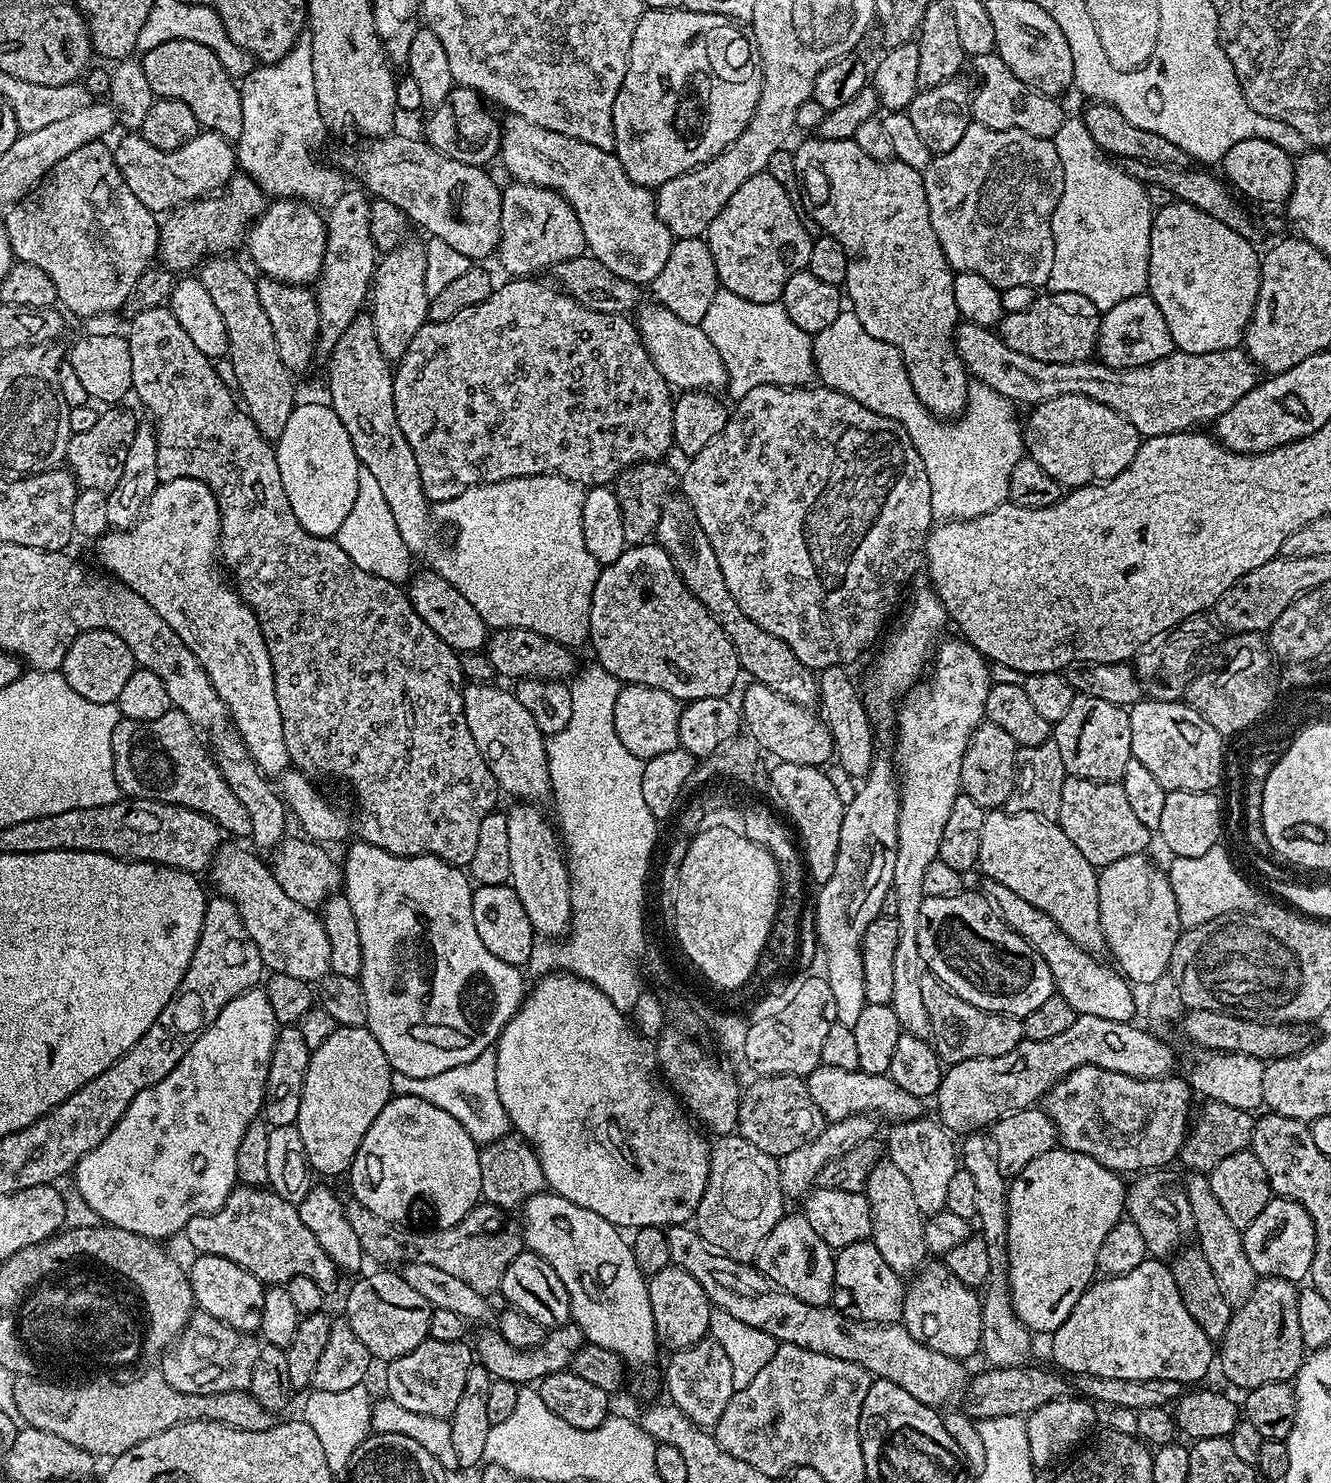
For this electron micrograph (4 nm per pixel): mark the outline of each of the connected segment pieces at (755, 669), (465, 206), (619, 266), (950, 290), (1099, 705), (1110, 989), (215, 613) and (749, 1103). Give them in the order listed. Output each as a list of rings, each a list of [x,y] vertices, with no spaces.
[[[683,498],[665,499],[660,508],[660,517],[656,526],[655,543],[670,554],[682,582],[692,591],[694,598],[706,606],[706,610],[722,626],[726,638],[736,651],[736,657],[740,660],[740,667],[745,673],[752,675],[751,679],[757,684],[764,684],[770,690],[782,694],[790,702],[800,704],[803,708],[812,708],[819,701],[820,686],[818,676],[813,669],[806,667],[798,658],[794,658],[794,650],[786,646],[774,634],[762,630],[754,618],[746,618],[742,606],[726,590],[726,582],[722,578],[722,572],[718,570],[718,560],[714,558],[714,550],[702,534],[702,526],[698,526],[698,520],[688,501]]]
[[[393,134],[383,139],[372,138],[365,148],[348,148],[340,156],[339,167],[349,177],[357,180],[359,187],[369,197],[394,202],[413,225],[425,228],[436,240],[441,240],[452,252],[465,256],[468,262],[484,262],[488,255],[500,246],[500,193],[501,185],[495,184],[481,166],[470,166],[466,162],[452,160],[432,147],[427,139],[415,140],[412,136]]]
[[[509,115],[502,124],[502,135],[500,137],[500,151],[498,153],[499,163],[504,163],[504,168],[509,172],[513,181],[521,184],[533,184],[539,188],[551,188],[562,198],[566,198],[566,202],[574,210],[574,214],[578,214],[578,222],[582,226],[582,234],[587,251],[591,255],[598,258],[598,262],[602,262],[602,266],[610,266],[610,270],[614,270],[614,274],[618,274],[618,278],[626,278],[630,282],[641,286],[651,285],[654,278],[658,278],[658,273],[662,271],[662,266],[666,266],[666,258],[670,258],[670,250],[674,243],[672,232],[660,219],[656,217],[656,198],[649,189],[643,188],[641,184],[635,184],[626,174],[626,170],[622,170],[620,160],[616,157],[615,152],[607,152],[598,146],[590,146],[590,142],[582,142],[578,138],[566,138],[566,134],[558,134],[554,130],[546,130],[542,126],[534,126],[534,122],[526,122],[526,118],[521,116]]]
[[[813,138],[813,140],[802,141],[797,148],[794,148],[794,170],[796,171],[799,187],[802,192],[804,188],[809,202],[812,203],[806,209],[807,215],[815,218],[821,233],[838,238],[838,242],[842,242],[842,250],[846,250],[848,265],[846,266],[846,278],[843,283],[843,287],[846,289],[846,300],[847,303],[848,300],[852,303],[849,304],[850,310],[858,318],[858,322],[862,322],[866,334],[874,334],[874,338],[878,338],[882,342],[894,346],[894,350],[898,350],[898,354],[904,359],[906,374],[910,378],[910,386],[914,390],[918,402],[922,402],[922,406],[926,411],[937,418],[959,417],[964,410],[965,401],[968,400],[968,386],[970,383],[968,369],[964,367],[964,363],[960,361],[960,356],[956,353],[956,341],[954,339],[956,326],[961,323],[962,317],[958,310],[958,302],[954,302],[953,270],[946,262],[946,254],[942,254],[942,246],[938,246],[934,226],[930,226],[930,210],[926,206],[926,190],[924,189],[924,177],[921,169],[906,166],[902,161],[895,158],[887,161],[887,163],[870,158],[870,154],[864,153],[862,146],[858,146],[855,139],[822,140]]]
[[[1076,695],[1066,714],[1055,721],[1054,739],[1062,754],[1062,766],[1066,766],[1069,776],[1103,784],[1119,782],[1126,770],[1126,762],[1133,759],[1128,708],[1119,708],[1114,702],[1102,698]]]
[[[987,878],[981,881],[978,885],[979,891],[991,902],[1006,926],[1010,926],[1014,934],[1026,938],[1026,942],[1030,942],[1030,946],[1034,946],[1034,950],[1042,954],[1046,966],[1050,966],[1055,991],[1066,998],[1066,1002],[1070,1002],[1077,1016],[1094,1014],[1098,1018],[1110,1018],[1110,1022],[1129,1022],[1133,1019],[1132,1015],[1136,1012],[1133,985],[1111,963],[1103,964],[1093,953],[1078,947],[1056,925],[1054,918],[1038,910],[1038,906],[1030,906],[1026,898],[1018,898],[1018,894],[1014,894],[1014,890],[1007,886],[1002,886],[1002,882]]]
[[[182,477],[165,480],[158,485],[154,490],[154,494],[150,494],[150,498],[147,504],[145,504],[143,512],[140,513],[134,527],[107,531],[95,541],[94,547],[96,547],[97,554],[100,555],[101,566],[106,571],[113,572],[117,576],[113,577],[123,587],[134,590],[134,594],[138,594],[138,598],[146,598],[146,602],[150,602],[150,606],[154,606],[154,610],[158,610],[158,614],[162,614],[162,618],[166,618],[166,626],[170,626],[170,630],[174,630],[174,634],[178,634],[178,638],[182,638],[182,642],[186,642],[186,646],[190,646],[194,658],[198,658],[202,670],[206,670],[214,690],[218,690],[218,698],[222,698],[222,702],[226,706],[230,717],[230,724],[236,727],[233,729],[242,738],[242,742],[248,751],[248,756],[260,767],[260,771],[265,776],[276,778],[289,771],[290,761],[286,754],[286,738],[282,735],[282,713],[278,710],[278,694],[274,690],[274,670],[270,662],[270,654],[266,650],[266,642],[262,638],[262,630],[258,626],[258,618],[252,612],[251,606],[241,600],[236,588],[231,583],[227,582],[227,584],[224,584],[219,570],[216,569],[216,562],[218,566],[218,545],[220,543],[221,521],[219,502],[216,500],[214,493],[212,493],[210,486],[204,484],[202,480]]]
[[[756,1076],[749,1088],[743,1089],[738,1106],[738,1134],[750,1146],[766,1150],[766,1154],[783,1158],[822,1134],[826,1121],[810,1098],[807,1083],[799,1076]]]

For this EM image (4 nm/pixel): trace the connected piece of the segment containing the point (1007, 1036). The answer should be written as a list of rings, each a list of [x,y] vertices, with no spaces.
[[[926,974],[922,978],[922,1002],[930,1018],[931,1043],[945,1065],[974,1058],[998,1058],[998,1054],[1010,1054],[1014,1046],[1025,1040],[1024,1025],[1017,1017],[970,1006],[970,1002],[958,998],[937,976]]]

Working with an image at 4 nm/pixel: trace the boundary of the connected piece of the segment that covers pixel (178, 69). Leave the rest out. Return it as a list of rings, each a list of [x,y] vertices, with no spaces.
[[[175,40],[162,42],[154,50],[139,57],[142,70],[146,70],[146,82],[150,82],[153,97],[177,100],[190,106],[201,129],[216,132],[225,142],[236,142],[242,132],[242,102],[237,81],[225,70],[214,50],[206,50],[198,42]]]

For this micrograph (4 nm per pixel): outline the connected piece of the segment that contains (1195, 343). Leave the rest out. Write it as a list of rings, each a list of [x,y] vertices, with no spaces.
[[[1174,202],[1165,208],[1155,209],[1150,230],[1150,270],[1147,295],[1162,310],[1166,326],[1170,326],[1172,343],[1181,352],[1206,354],[1214,350],[1241,347],[1244,332],[1252,317],[1260,285],[1261,253],[1256,253],[1249,237],[1222,226],[1218,218],[1202,214],[1189,204]]]

